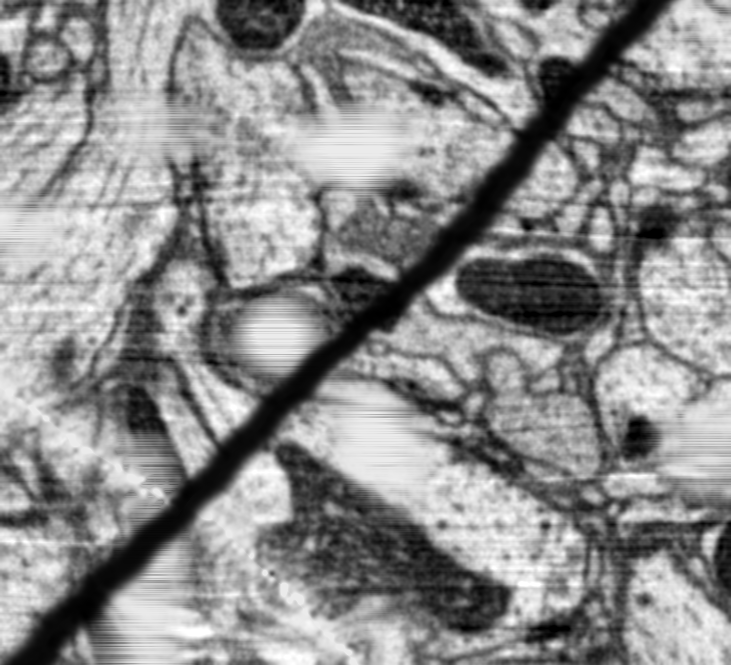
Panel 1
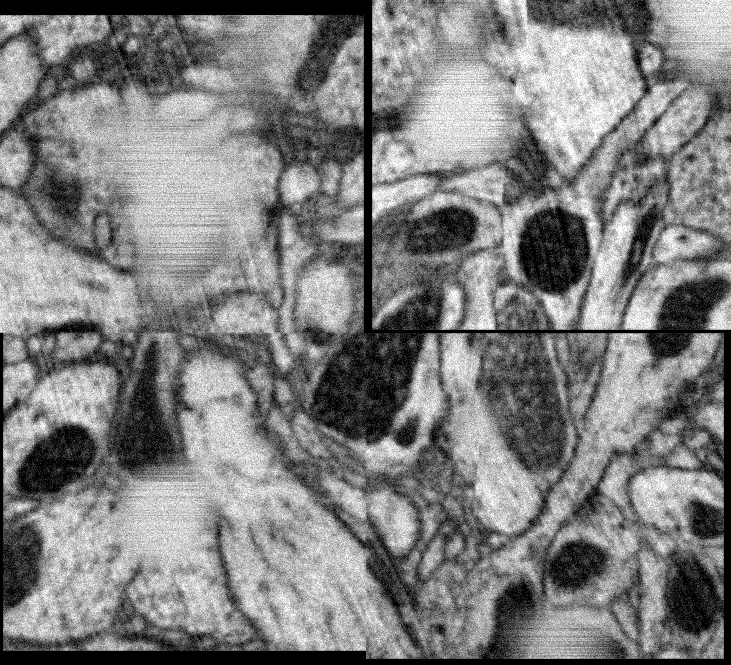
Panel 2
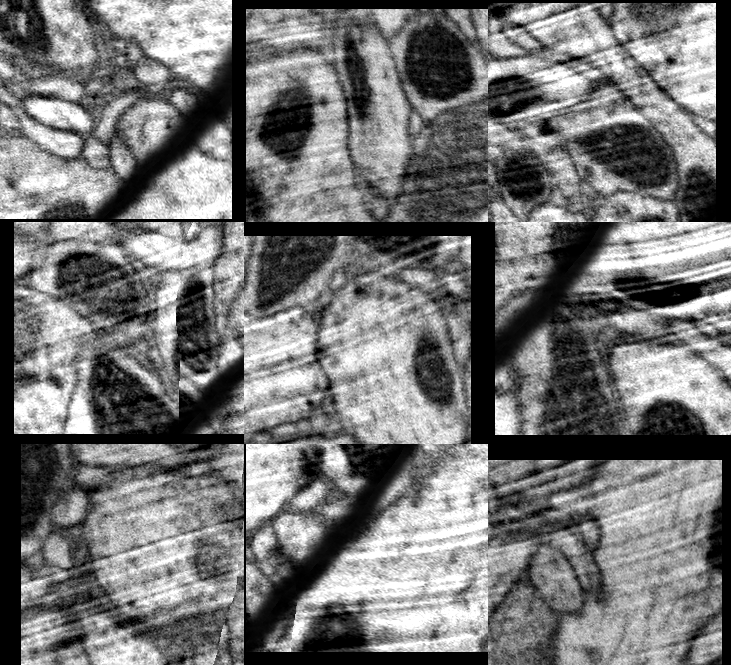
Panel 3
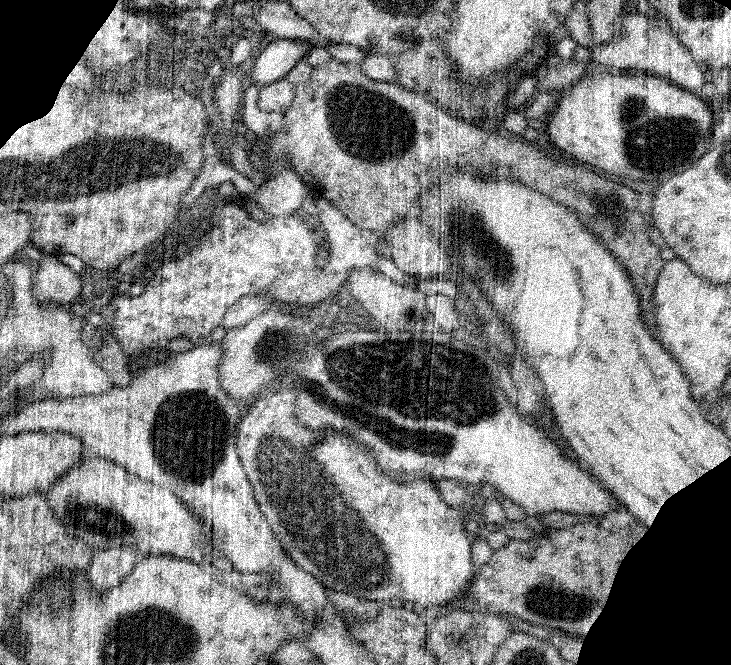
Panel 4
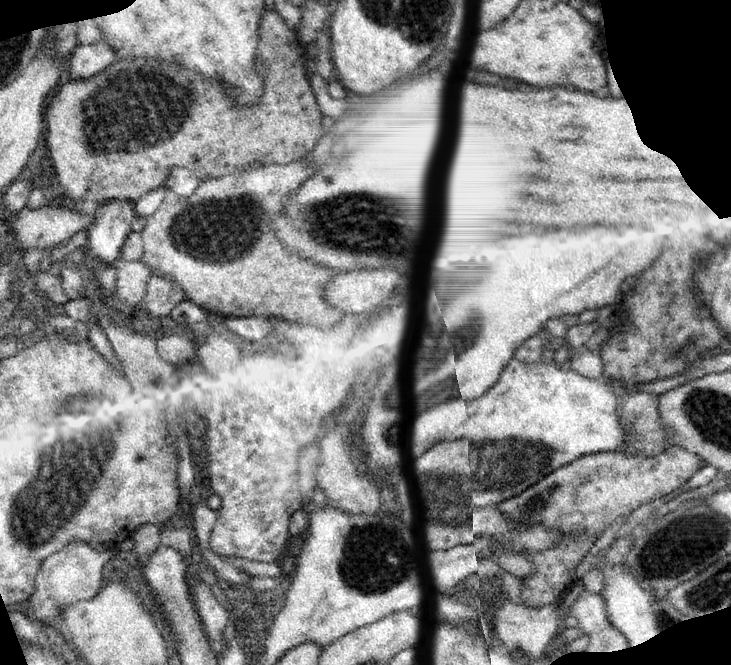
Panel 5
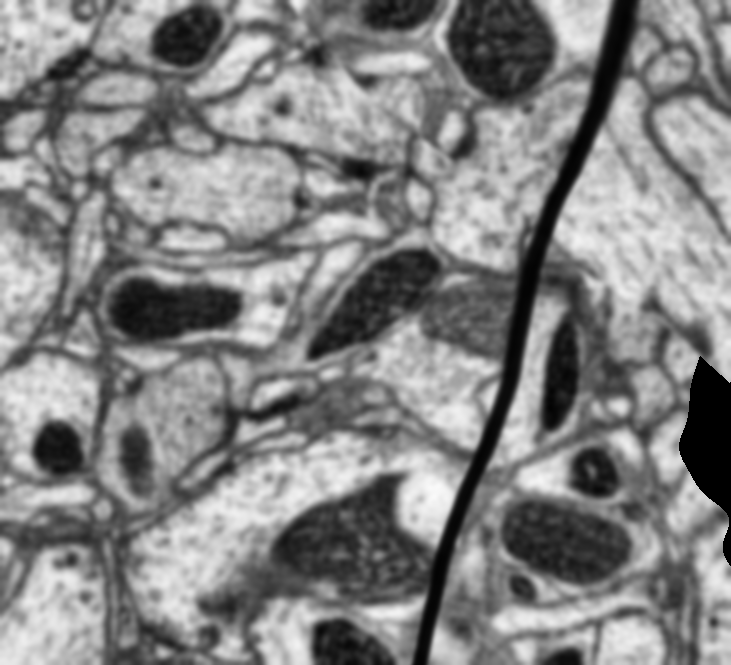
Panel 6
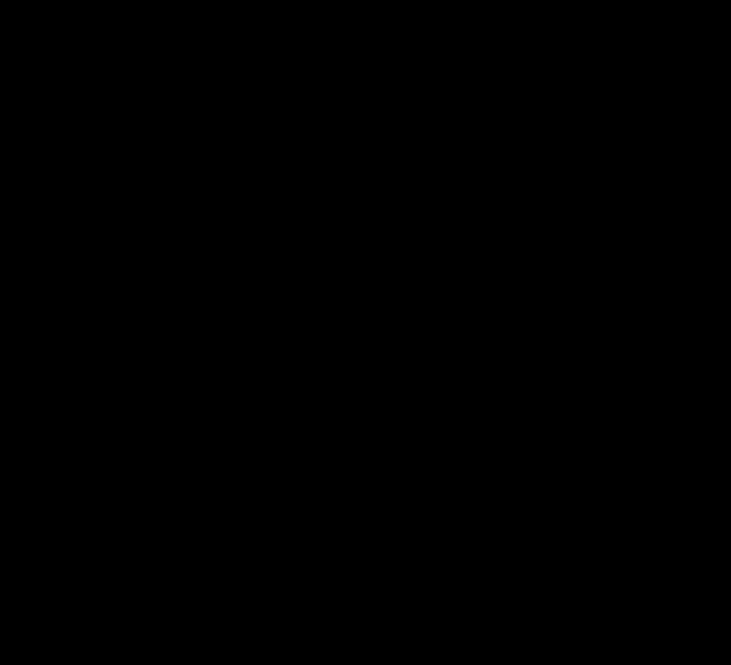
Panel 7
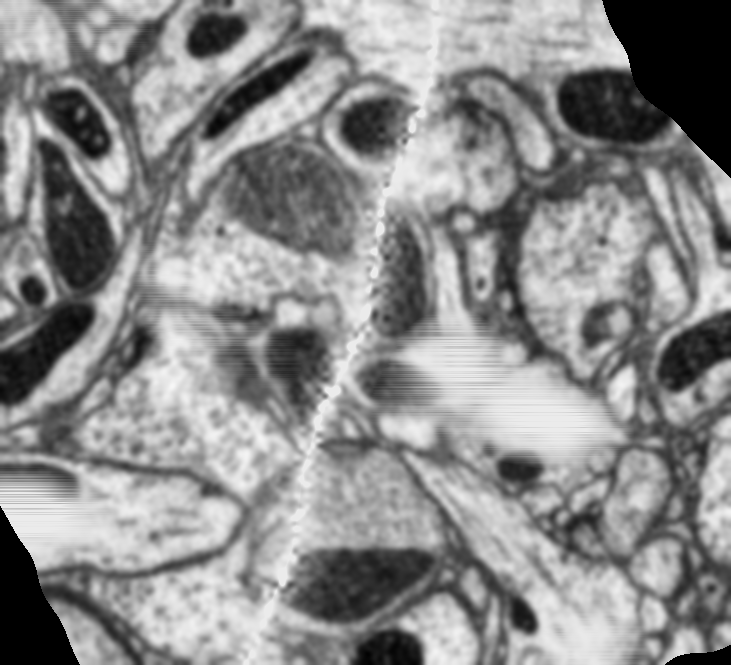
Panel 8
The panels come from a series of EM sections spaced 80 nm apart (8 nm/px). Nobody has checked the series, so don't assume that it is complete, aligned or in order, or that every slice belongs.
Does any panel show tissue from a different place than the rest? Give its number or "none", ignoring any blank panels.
none

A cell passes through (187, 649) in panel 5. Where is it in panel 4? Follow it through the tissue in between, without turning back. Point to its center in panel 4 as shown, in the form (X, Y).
(57, 282)

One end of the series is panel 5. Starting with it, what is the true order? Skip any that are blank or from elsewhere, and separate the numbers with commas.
5, 4, 2, 3, 8, 6, 1

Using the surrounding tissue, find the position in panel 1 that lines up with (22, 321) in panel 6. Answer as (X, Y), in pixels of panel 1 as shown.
(669, 319)

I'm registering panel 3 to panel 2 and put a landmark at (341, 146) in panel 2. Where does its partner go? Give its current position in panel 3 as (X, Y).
(171, 622)

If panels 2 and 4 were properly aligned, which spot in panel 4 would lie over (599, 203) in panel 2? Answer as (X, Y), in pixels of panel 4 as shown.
(125, 447)

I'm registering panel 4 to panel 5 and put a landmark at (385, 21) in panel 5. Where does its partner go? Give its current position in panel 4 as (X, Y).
(628, 125)

